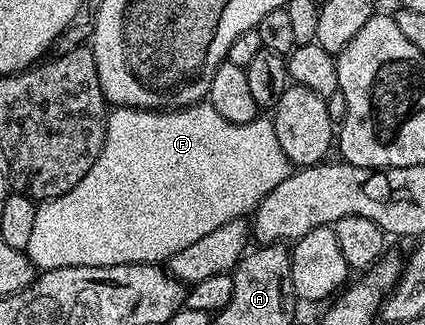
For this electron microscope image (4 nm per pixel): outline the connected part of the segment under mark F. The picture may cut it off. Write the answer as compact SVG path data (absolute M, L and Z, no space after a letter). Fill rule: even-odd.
M201 101L194 107L182 107L179 109L165 109L153 111L151 109L137 109L134 107L116 107L109 114L106 137L102 145L102 153L98 153L98 161L90 165L90 173L70 189L70 193L62 193L57 199L43 200L37 206L34 217L34 230L30 236L30 245L26 252L28 260L41 272L54 269L66 269L67 267L109 267L110 265L126 265L127 263L154 263L163 264L178 249L186 249L186 245L194 245L206 233L214 233L222 225L226 225L232 219L239 219L255 211L256 207L294 170L289 163L286 153L282 151L282 145L278 145L278 133L274 133L274 125L271 118L258 117L246 125L238 125L234 121L226 121L221 117L218 109L214 109L207 101Z

